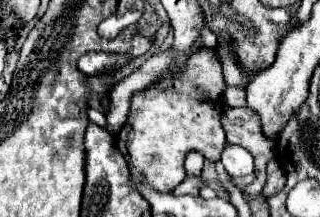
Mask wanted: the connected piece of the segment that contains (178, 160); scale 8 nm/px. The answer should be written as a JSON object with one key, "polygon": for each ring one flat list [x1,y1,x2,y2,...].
{"polygon":[[215,53,215,57,189,57,189,67,181,73,181,81,177,81,177,85,151,85,149,89,135,93,129,117,117,135,117,149,125,157,131,176,153,185,161,193,171,193,185,179,183,161,189,151,199,151,205,159,217,161,221,145,225,145,225,133,223,127,219,127,223,113,219,99,223,91,223,67,219,53]]}

